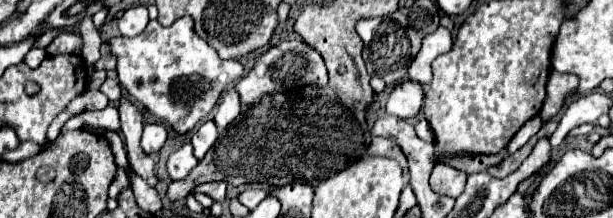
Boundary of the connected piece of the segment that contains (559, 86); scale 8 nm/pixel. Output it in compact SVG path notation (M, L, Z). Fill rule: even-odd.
M553 71L549 75L547 97L545 97L545 103L543 103L541 113L539 113L543 117L543 121L547 121L553 115L557 115L557 111L561 109L561 105L569 97L569 93L573 93L573 89L577 89L577 77L565 75L565 73L557 73L557 71Z

